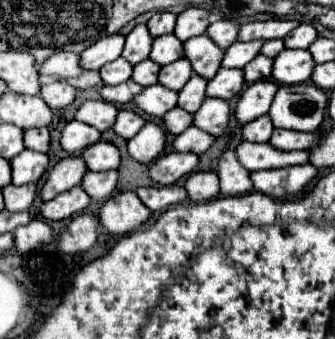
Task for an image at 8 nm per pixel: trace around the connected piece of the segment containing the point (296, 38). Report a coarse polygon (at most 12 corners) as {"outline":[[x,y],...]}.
{"outline":[[300,23],[282,41],[288,49],[308,49],[318,33]]}

